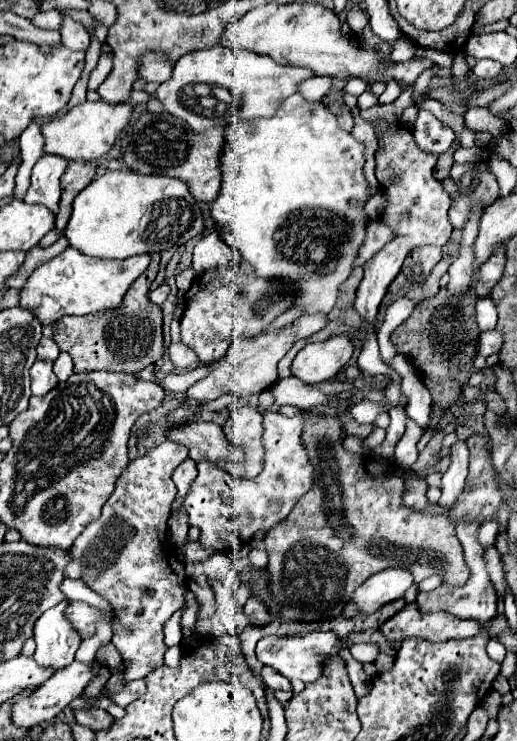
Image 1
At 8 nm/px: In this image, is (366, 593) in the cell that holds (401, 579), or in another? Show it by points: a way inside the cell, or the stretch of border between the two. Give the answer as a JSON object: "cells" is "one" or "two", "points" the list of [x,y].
{"cells":"one","points":[[383,589]]}

